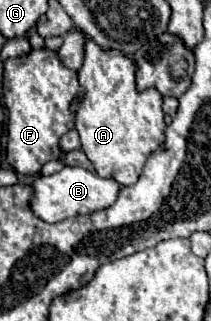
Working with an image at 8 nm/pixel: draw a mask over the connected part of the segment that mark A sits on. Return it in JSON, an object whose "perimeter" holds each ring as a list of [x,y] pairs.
{"perimeter":[[[86,37],[84,41],[84,63],[78,69],[78,81],[84,89],[84,95],[80,99],[74,99],[70,109],[74,113],[76,131],[80,133],[82,151],[96,167],[96,173],[100,177],[110,177],[118,181],[120,187],[134,185],[138,181],[138,175],[142,173],[142,167],[152,151],[164,141],[164,111],[162,111],[162,95],[158,89],[146,89],[136,91],[136,65],[134,59],[120,49],[102,49],[92,39]]]}

